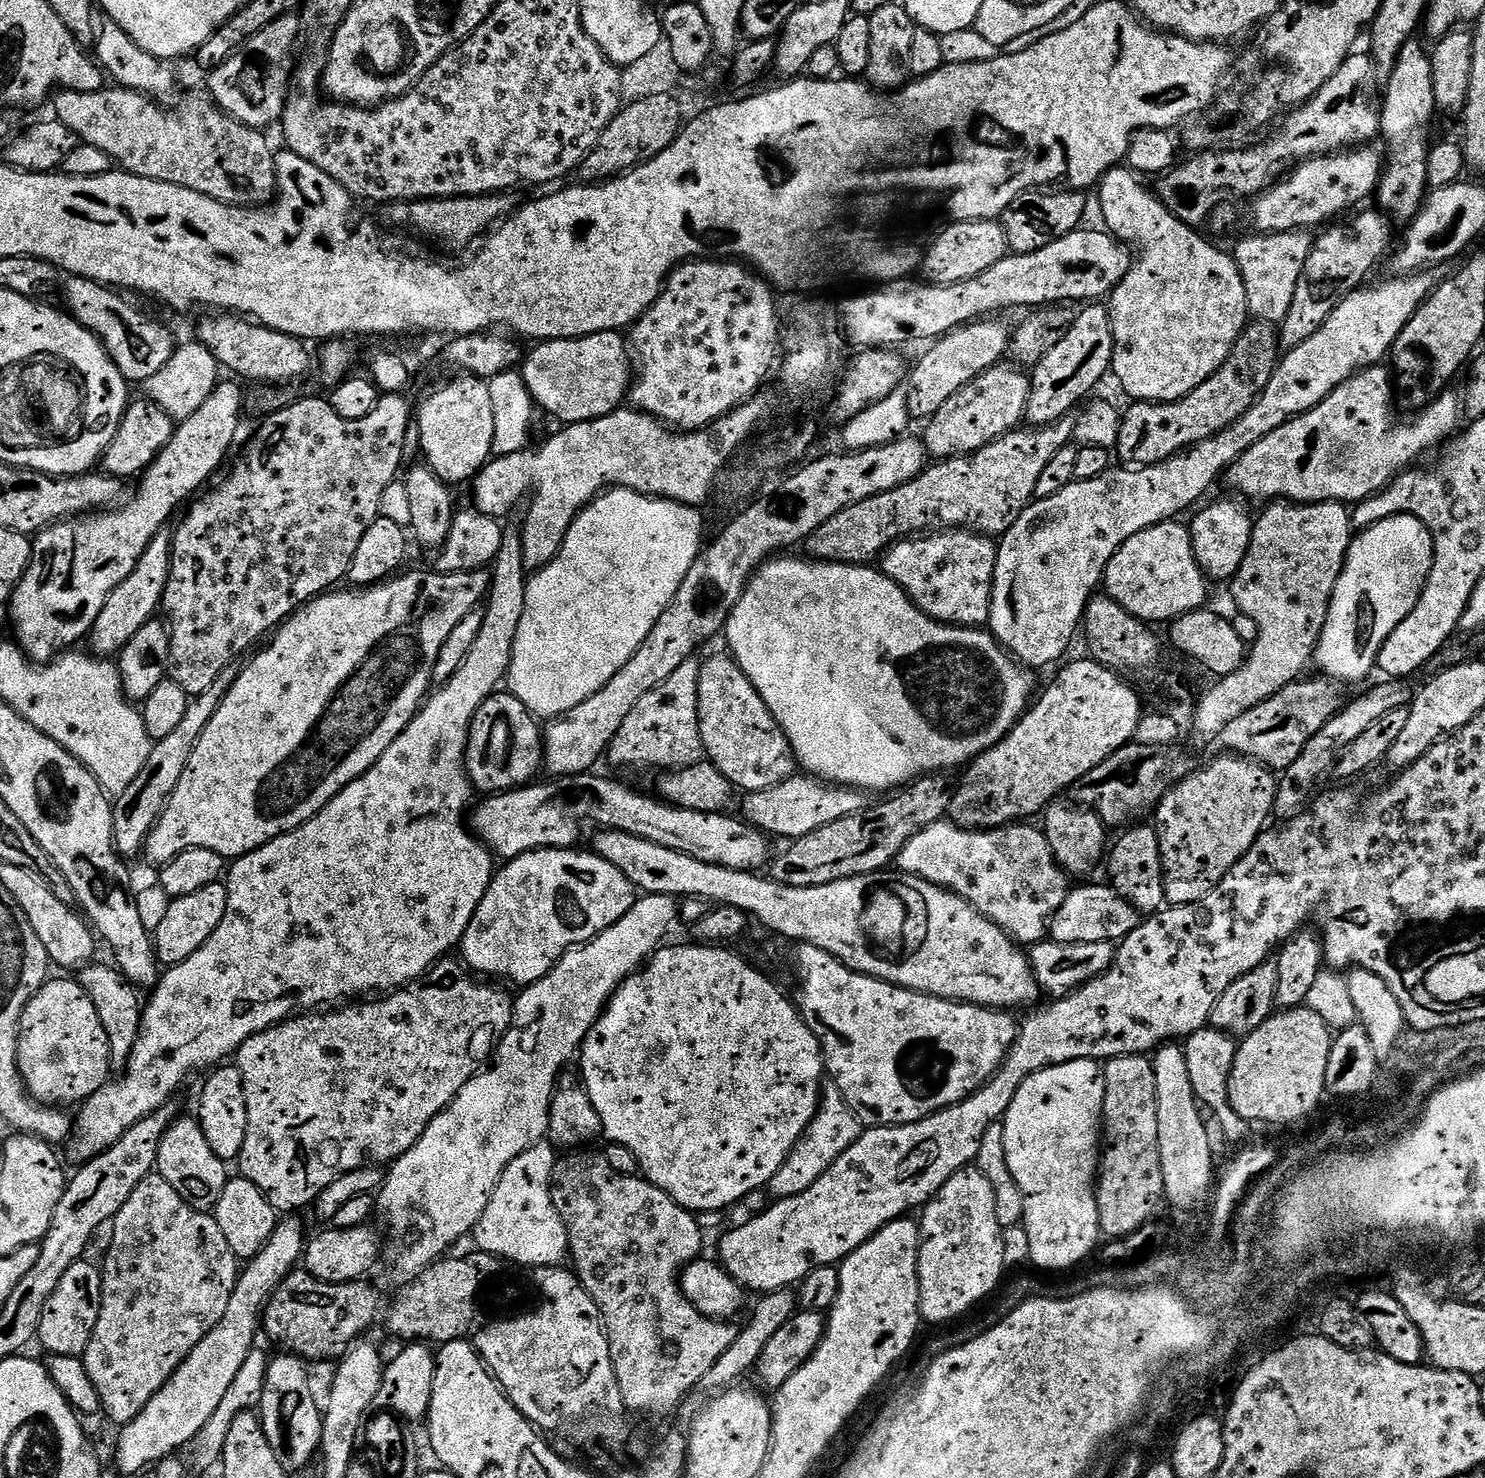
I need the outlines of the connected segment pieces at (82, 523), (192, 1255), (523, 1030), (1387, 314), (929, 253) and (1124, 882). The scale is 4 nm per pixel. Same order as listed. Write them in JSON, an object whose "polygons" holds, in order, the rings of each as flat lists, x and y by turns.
{"polygons":[[[217,383,198,414,190,414,188,420,177,423,176,433,166,450,162,450,162,454,158,454,158,458,154,458,151,466,142,473,140,489,132,501,129,499,111,510,62,520,58,524,51,524,42,532,35,533,32,540,32,561,28,564,22,582,18,582,10,601,12,628,16,631,14,640,29,660,47,664,73,646,79,645,76,643,91,633,98,614,102,614,106,598,110,598,116,587,126,582,126,578,130,578,130,570,138,566,138,558,142,558,146,546,150,546,154,537,167,525,164,523,175,514,176,507,184,503,187,505,201,491,199,488,223,466,224,459,240,432,240,411,243,413,246,408,245,389,240,389,239,383,224,383]],[[158,1174,147,1176,142,1178,142,1182,138,1182,134,1194,130,1194,130,1198,126,1198,122,1210,118,1210,118,1214,111,1220,111,1228,112,1245,109,1246,108,1253,104,1256,104,1264,102,1263,100,1273,102,1302,98,1314,98,1326,94,1326,94,1334,90,1334,90,1342,86,1346,82,1359,86,1366,86,1374,90,1374,90,1382,94,1382,94,1386,98,1386,103,1415,105,1417,108,1415,116,1426,123,1426,129,1424,134,1418,138,1418,138,1414,142,1414,142,1410,146,1410,146,1404,150,1402,150,1398,154,1398,154,1394,158,1394,158,1390,162,1390,162,1386,166,1386,166,1382,176,1373,180,1363,190,1354,190,1350,194,1350,194,1346,198,1346,198,1342,202,1342,202,1338,206,1338,206,1334,210,1334,210,1330,214,1330,214,1326,218,1326,218,1322,222,1322,222,1314,226,1314,230,1294,234,1294,236,1281,240,1278,242,1264,234,1254,234,1250,230,1250,230,1242,226,1242,226,1234,222,1234,222,1226,218,1226,215,1215,199,1212,197,1208,190,1207,182,1198,182,1194,178,1194,178,1190,174,1190,174,1186,170,1186,170,1182,166,1182,166,1178,162,1178]],[[641,895,632,908,614,926,600,932,593,940,568,949,566,955,538,982,527,985,514,1000,512,1024,496,1046,490,1066,458,1090,448,1108,426,1126,422,1138,404,1156,393,1160,387,1169,384,1185,378,1193,378,1208,388,1219,388,1236,392,1239,392,1268,404,1282,420,1276,441,1259,464,1235,479,1225,482,1214,498,1186,506,1166,530,1146,549,1135,552,1097,558,1092,560,1071,577,1059,584,1039,604,1013,622,981,641,971,652,955,665,943,668,927,678,920,678,900,674,896]],[[1437,266,1423,272,1413,272,1411,276,1397,275,1392,278,1396,280,1384,280,1381,284,1369,283,1351,292,1345,300,1340,301,1334,314,1330,314,1330,318,1322,322,1322,330,1317,330,1307,342,1302,342,1302,346,1281,355,1266,390,1254,402,1254,406,1246,410,1246,414,1242,414,1238,422,1214,434,1209,440,1203,440,1160,464,1119,466,1120,468,1112,466,1108,471,1098,474,1098,478,1075,479,1070,486,1066,486,1066,490,1058,490,1058,494,1050,498,1033,499,1018,518,1018,522,1014,522,1014,526,999,537,996,550,992,605,987,627,1005,652,1029,670,1044,668,1055,660,1063,661,1072,639,1081,631,1084,611,1088,609,1094,593,1101,587,1106,566,1110,558,1114,558,1116,551,1127,540,1134,538,1134,534,1155,524,1175,521,1179,512,1186,511,1191,504,1199,505,1205,499,1203,496,1207,494,1208,487,1219,476,1221,479,1232,463,1242,458,1242,454,1246,454,1250,446,1254,446,1254,442,1262,442,1266,434,1274,434,1278,426,1282,426,1293,416,1301,416,1321,404,1335,388,1342,386,1342,382,1346,382,1356,372,1379,365,1383,361,1380,359,1383,356,1385,359,1391,353,1406,322,1414,318,1414,314,1426,297,1436,289,1436,285,1446,279,1444,271,1443,267]],[[962,220,947,225,949,228,937,238,936,241,927,245,922,261,922,276,929,284,953,284,954,282,966,282,966,278,974,278,994,262,1002,262,1002,258,1009,255,1010,249,1006,242,1004,228,996,220]],[[1145,822,1137,823,1127,830,1121,831,1124,833,1117,838,1116,845,1114,845,1114,840,1106,856,1106,868,1108,864,1108,877,1106,877,1106,880,1113,890,1118,894,1122,894,1122,898,1126,898,1126,902,1133,904,1140,913,1151,914,1161,911,1166,904,1164,899,1164,867,1162,866,1160,835,1157,834,1155,827,1153,827,1151,823,1144,823]]]}

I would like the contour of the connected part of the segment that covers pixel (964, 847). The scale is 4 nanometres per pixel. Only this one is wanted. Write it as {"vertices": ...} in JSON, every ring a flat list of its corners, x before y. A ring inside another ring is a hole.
{"vertices":[[945,818,926,826,922,834,914,834,902,846,895,867,958,894,1017,944,1039,944,1048,936,1048,925,1058,906,1066,902,1070,877,1052,858,1050,842,1043,831,1030,825,1013,822,1003,828,977,830,959,828]]}

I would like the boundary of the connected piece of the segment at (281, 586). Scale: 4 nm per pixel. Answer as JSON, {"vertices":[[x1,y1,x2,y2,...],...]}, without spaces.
{"vertices":[[404,394,381,395,374,410,370,410,366,418,357,420,338,418,338,414,334,414,331,403,327,399,300,400,297,404,289,403,261,423,264,425,257,430,256,437,249,442,244,457,233,466,232,473,209,496,201,495,187,509,189,512,185,514,184,521,174,528,172,569,164,591,162,612,165,612,163,615,166,617,166,623,172,634,168,659,170,679,178,682,178,686,186,690,189,698,198,697,206,690,210,690,210,686,214,686,214,682,217,681,218,674,222,674,222,670,233,667,237,663,235,660,243,652,251,653,265,637,275,633,289,616,303,608,305,604,315,600,317,596,323,596,329,590,335,589,339,585,336,583,347,577,350,562,354,562,354,553,358,551,358,542,362,542,362,534,366,534,366,530,370,530,372,523,381,516,382,494,385,493,386,486,390,486,397,479,396,471,399,470,400,463,404,460,404,443,408,440,408,427,411,424,413,427,414,424,414,408,408,405,407,398,408,396]]}

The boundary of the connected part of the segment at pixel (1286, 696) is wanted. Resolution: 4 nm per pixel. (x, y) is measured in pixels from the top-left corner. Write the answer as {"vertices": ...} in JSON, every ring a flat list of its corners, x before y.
{"vertices":[[1301,678,1296,683,1278,690,1266,702,1246,710,1242,718,1234,718,1222,730,1218,737,1218,744,1221,744,1223,751,1237,756,1246,756,1250,760,1263,764,1266,768,1283,770,1291,766,1294,758,1302,754,1302,746,1334,718,1346,703,1346,696,1340,693,1341,685,1337,681,1327,678,1320,680,1308,680]]}

